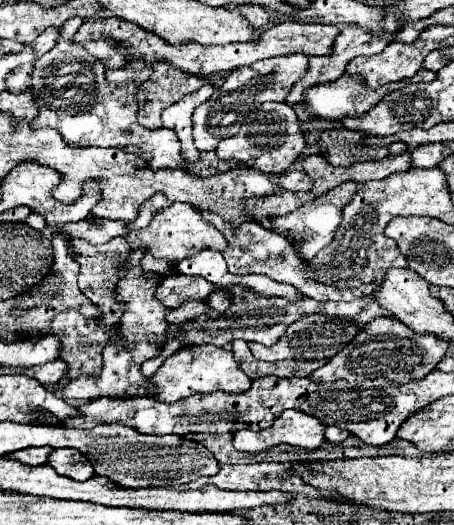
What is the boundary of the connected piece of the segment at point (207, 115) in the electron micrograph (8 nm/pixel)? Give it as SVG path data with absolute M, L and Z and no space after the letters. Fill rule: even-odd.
M305 54L277 56L277 58L255 62L251 66L235 68L227 76L225 84L217 86L215 94L203 106L199 106L195 110L195 114L193 114L195 146L199 150L215 150L221 140L225 140L227 136L233 136L237 132L237 128L227 128L227 126L239 126L243 122L243 118L249 116L249 112L253 112L255 108L259 108L259 104L263 104L267 100L285 102L291 86L295 82L299 82L307 70L309 70L309 56L305 56Z

